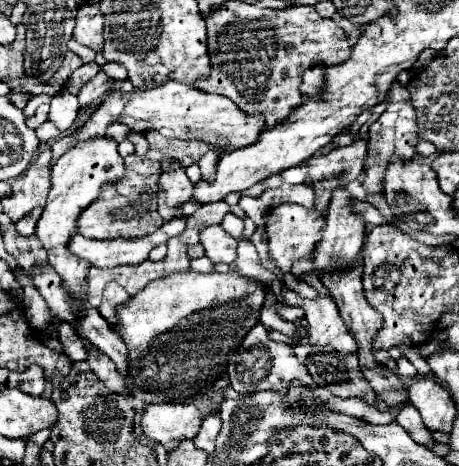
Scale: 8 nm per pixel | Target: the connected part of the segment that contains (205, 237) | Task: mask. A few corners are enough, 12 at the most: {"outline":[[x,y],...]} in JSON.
{"outline":[[222,226],[200,234],[212,262],[232,264],[236,240]]}

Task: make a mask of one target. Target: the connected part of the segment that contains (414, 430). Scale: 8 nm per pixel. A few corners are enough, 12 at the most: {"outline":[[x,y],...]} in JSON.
{"outline":[[412,404],[398,410],[398,422],[416,442],[432,448],[432,432],[426,430]]}

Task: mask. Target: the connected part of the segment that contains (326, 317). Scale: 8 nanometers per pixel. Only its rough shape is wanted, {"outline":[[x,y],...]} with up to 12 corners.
{"outline":[[284,288],[304,308],[310,344],[356,354],[358,344],[330,296],[306,300]]}

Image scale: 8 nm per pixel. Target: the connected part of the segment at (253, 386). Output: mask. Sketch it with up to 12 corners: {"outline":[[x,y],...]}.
{"outline":[[256,324],[244,338],[230,386],[240,394],[314,384],[292,346]]}

